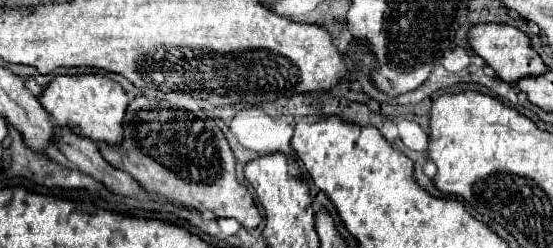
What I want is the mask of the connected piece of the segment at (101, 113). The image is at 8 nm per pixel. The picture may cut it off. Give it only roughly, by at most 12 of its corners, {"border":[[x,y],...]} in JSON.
{"border":[[59,75],[39,101],[55,125],[119,145],[131,99],[107,75]]}

